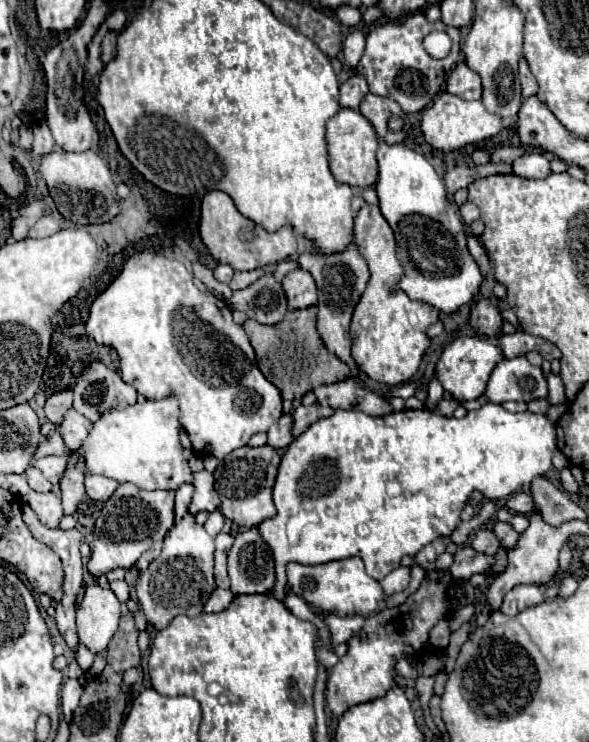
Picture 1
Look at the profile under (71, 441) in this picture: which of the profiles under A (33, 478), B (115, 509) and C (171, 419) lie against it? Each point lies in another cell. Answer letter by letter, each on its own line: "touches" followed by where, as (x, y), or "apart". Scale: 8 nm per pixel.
A: apart
B: apart
C: touches (85, 437)

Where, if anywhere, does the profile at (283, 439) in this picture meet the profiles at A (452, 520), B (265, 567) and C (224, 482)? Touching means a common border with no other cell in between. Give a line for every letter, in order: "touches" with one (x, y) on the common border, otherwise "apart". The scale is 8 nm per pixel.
A: touches (288, 445)
B: apart
C: touches (273, 448)

